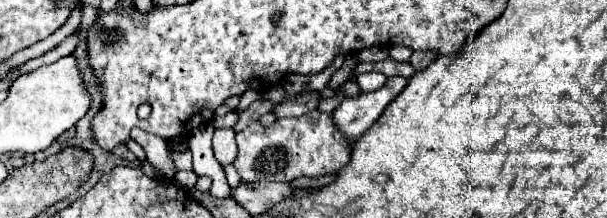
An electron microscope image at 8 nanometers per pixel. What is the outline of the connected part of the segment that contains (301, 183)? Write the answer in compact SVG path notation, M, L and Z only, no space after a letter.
M326 175L321 176L320 178L297 178L293 180L291 184L294 184L297 188L321 188L327 184L332 183L336 179L337 175Z

